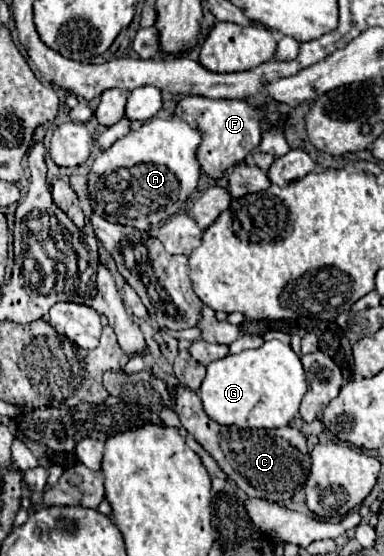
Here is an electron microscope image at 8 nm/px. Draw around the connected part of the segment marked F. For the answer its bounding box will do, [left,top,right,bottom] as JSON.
[175,95,261,179]

